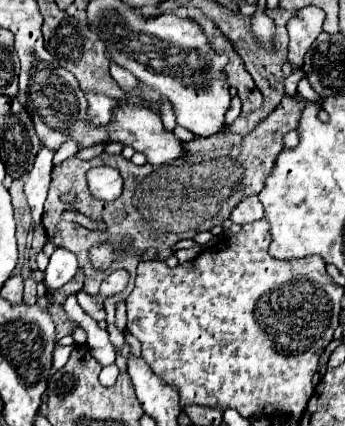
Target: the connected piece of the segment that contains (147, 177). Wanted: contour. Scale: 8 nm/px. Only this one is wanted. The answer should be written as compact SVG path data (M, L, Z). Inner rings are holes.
M286 96L280 106L264 118L248 136L238 136L238 134L216 134L210 138L200 138L200 164L164 164L164 166L136 166L124 156L114 156L114 154L100 154L92 160L80 160L80 158L68 158L68 162L62 162L60 166L52 168L52 182L50 182L50 192L44 202L44 214L42 214L42 224L46 228L46 234L50 242L56 246L62 246L78 256L80 266L86 266L86 282L84 288L86 292L96 296L100 292L102 280L114 272L114 270L127 270L130 274L130 289L124 289L121 293L104 300L104 310L106 310L106 322L108 322L108 332L110 341L116 348L116 352L124 346L124 335L114 320L114 310L116 302L126 300L135 286L137 275L138 256L146 248L156 248L158 258L166 260L172 254L172 246L178 240L184 238L194 238L198 232L208 232L210 228L222 224L230 212L236 208L236 204L250 196L258 194L264 188L264 182L268 174L272 172L272 166L276 164L278 154L284 150L284 136L286 132L294 130L298 126L300 114L304 110L304 102L300 102L296 96ZM96 166L112 166L118 168L122 178L124 178L124 192L120 198L114 202L98 202L86 182L86 172ZM64 190L74 190L76 192L76 210L78 212L94 212L94 220L104 220L108 224L106 232L98 230L88 230L82 228L74 222L64 222L60 214L68 210L64 202L60 202L60 192ZM84 204L88 204L84 208ZM102 242L108 242L114 246L124 248L124 254L112 262L108 270L96 270L90 264L90 248L98 246ZM130 244L136 244L136 248L128 248Z

